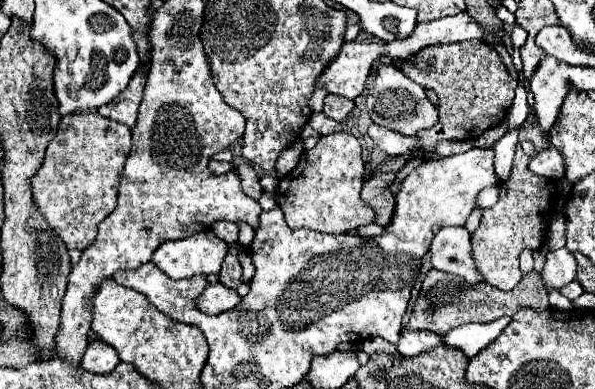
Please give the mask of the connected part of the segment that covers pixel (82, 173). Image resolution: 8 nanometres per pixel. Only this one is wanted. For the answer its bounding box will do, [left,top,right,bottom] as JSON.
[33,111,129,249]

